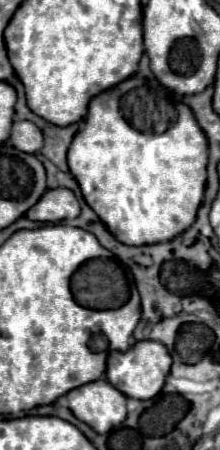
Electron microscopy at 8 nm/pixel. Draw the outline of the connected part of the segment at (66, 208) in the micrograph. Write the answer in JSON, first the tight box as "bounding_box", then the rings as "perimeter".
{"bounding_box":[26,189,80,223],"perimeter":[[[48,189],[42,199],[26,213],[30,221],[38,223],[56,223],[64,219],[76,219],[80,205],[70,189]]]}

